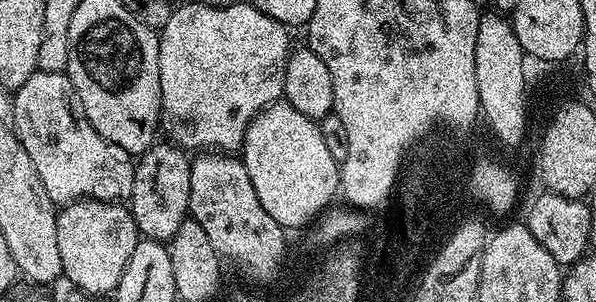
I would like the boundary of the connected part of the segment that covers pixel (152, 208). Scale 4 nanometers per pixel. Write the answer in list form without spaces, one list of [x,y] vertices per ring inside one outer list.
[[[157,142],[142,153],[135,166],[132,195],[126,204],[136,223],[136,231],[145,240],[170,241],[174,234],[178,234],[178,226],[182,226],[182,222],[190,216],[192,160],[189,153],[171,142]]]

